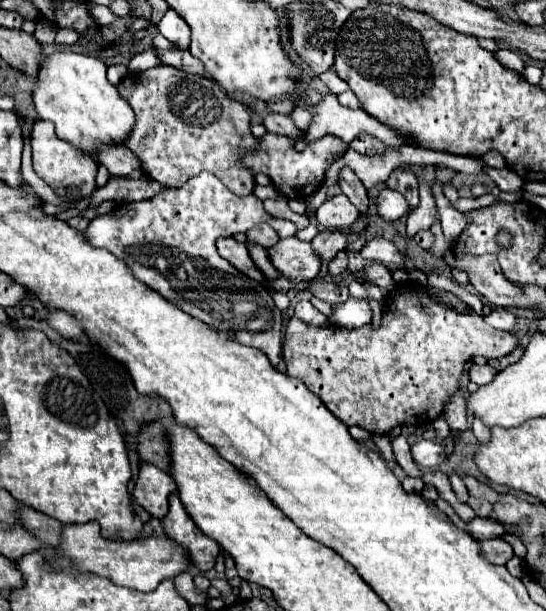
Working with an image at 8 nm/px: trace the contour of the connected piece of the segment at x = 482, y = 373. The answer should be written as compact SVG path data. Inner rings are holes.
M473 364L471 370L469 370L469 380L471 380L471 382L477 382L477 384L481 384L481 386L483 386L483 384L489 384L495 376L497 376L497 370L491 368L489 364L485 364L485 366Z

